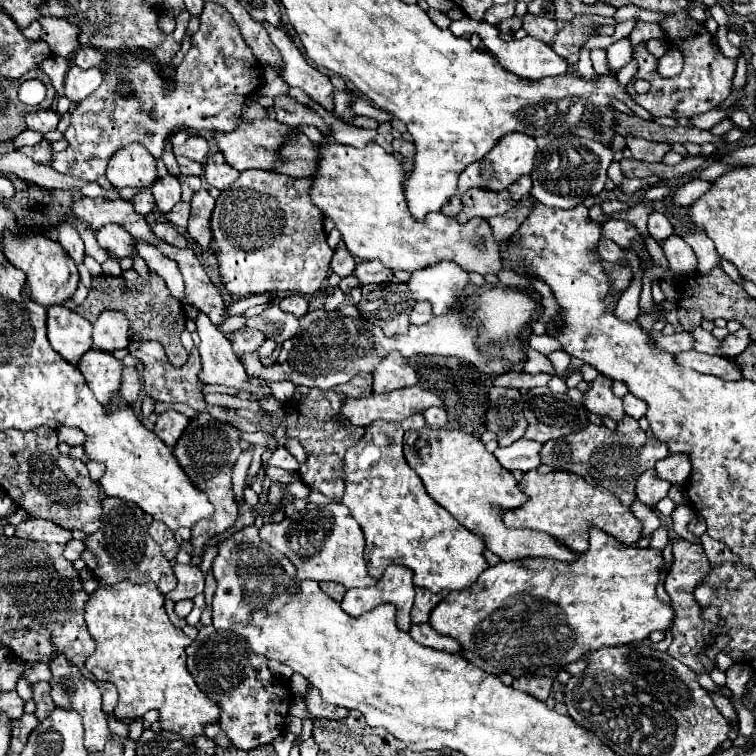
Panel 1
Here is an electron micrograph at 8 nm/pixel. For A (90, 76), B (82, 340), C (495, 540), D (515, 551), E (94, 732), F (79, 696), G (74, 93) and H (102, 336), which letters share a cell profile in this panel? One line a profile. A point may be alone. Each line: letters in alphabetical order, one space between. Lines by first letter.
A G
B
C D
E F
H

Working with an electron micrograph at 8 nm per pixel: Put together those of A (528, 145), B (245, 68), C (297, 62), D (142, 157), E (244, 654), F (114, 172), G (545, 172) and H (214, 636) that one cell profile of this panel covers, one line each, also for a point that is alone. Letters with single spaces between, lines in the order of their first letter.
A
B
C
D F
E H
G

